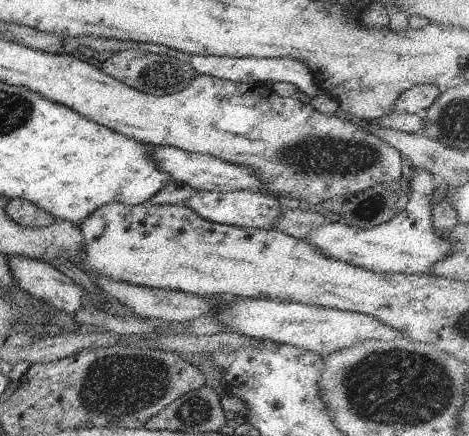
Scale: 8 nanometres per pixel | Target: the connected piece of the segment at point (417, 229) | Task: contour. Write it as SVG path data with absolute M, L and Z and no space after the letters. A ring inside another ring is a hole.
M416 168L417 174L409 180L411 189L408 204L404 211L394 218L373 226L372 228L353 227L342 222L330 223L314 229L304 238L310 244L318 247L325 255L346 261L356 266L369 268L374 272L404 273L421 275L444 258L450 256L450 241L439 235L432 225L433 174L427 170Z

